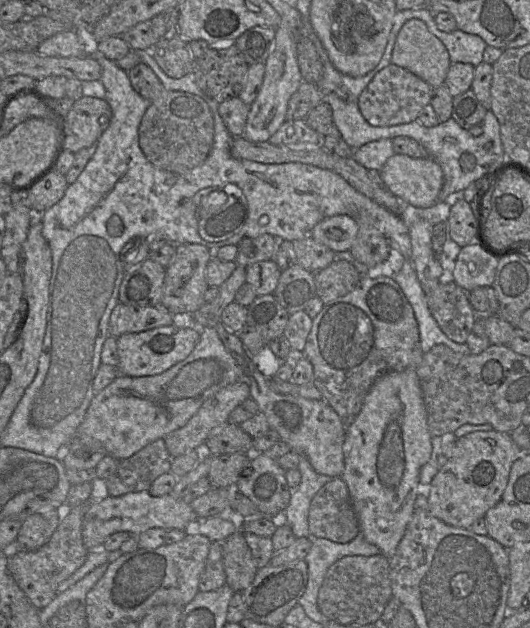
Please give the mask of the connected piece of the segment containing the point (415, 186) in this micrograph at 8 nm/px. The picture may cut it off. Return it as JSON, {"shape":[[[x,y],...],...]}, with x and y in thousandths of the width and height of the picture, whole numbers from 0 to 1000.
{"shape":[[[764,245],[738,248],[719,271],[719,291],[766,330],[808,331],[819,326],[832,307],[838,279],[826,260],[815,252],[779,252]]]}

